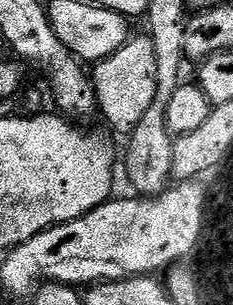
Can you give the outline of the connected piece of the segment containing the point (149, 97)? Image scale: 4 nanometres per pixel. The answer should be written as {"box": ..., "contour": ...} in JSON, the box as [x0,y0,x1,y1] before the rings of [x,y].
{"box":[92,35,156,134],"contour":[[[131,35],[128,41],[116,54],[99,60],[92,68],[92,79],[94,81],[94,93],[98,99],[98,112],[118,132],[129,134],[136,126],[140,126],[140,118],[152,110],[152,102],[156,98],[156,46],[152,46],[149,35]]]}

